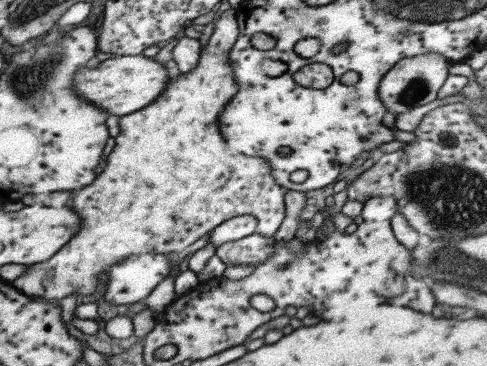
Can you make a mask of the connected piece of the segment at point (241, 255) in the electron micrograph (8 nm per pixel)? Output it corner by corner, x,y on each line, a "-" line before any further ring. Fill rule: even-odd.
254,231
248,236
225,242
215,248
215,255
225,265
252,264
261,265
276,250
278,241

